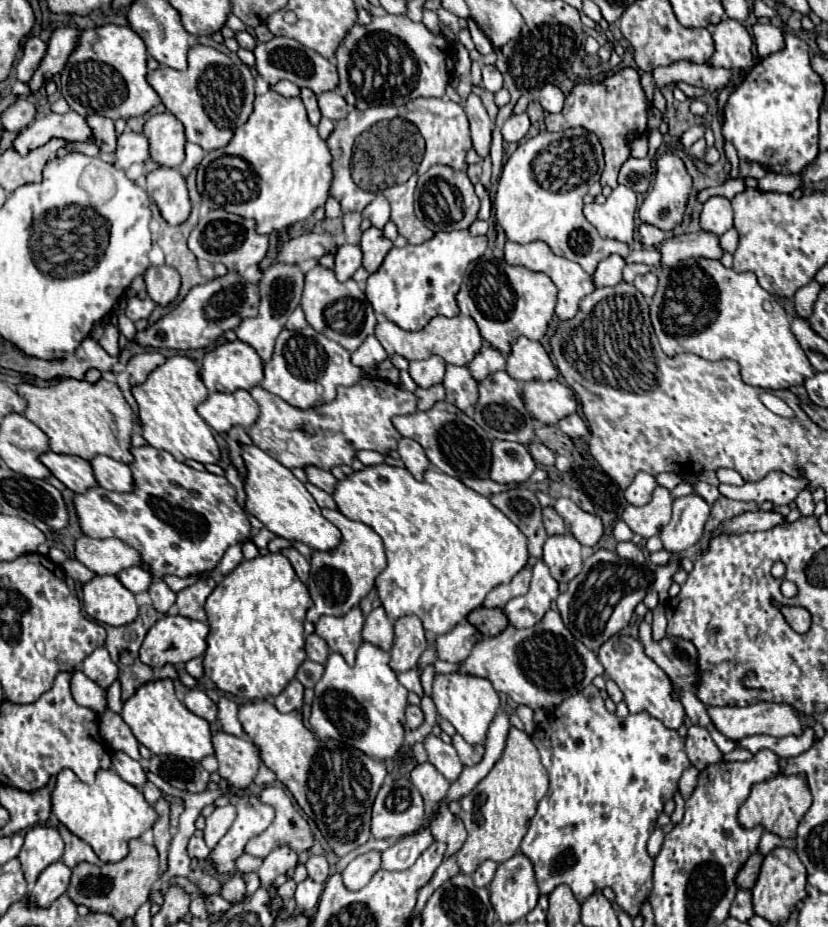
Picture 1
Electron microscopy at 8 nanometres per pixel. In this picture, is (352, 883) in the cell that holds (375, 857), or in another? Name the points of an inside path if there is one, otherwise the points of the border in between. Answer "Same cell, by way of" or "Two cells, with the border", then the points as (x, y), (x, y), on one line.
Same cell, by way of (368, 868)

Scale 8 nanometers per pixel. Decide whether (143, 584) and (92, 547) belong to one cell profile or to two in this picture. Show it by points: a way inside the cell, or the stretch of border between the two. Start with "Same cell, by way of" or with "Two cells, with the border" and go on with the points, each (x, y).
Two cells, with the border (117, 575), (120, 571), (126, 570), (127, 568), (132, 568), (133, 566), (140, 566), (141, 568), (150, 571)

